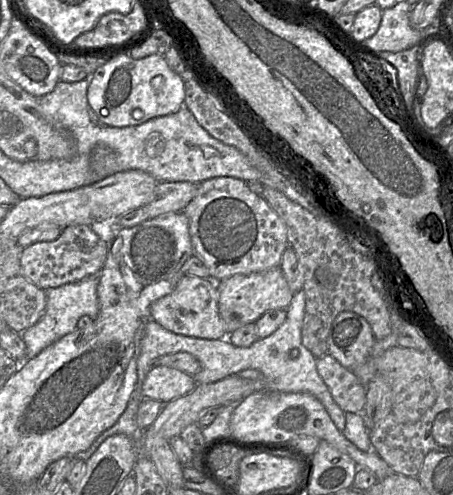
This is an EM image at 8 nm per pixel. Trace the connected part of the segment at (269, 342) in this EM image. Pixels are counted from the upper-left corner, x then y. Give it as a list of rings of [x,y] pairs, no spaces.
[[[303,289],[294,293],[293,299],[288,306],[287,310],[287,318],[284,323],[272,334],[267,336],[266,338],[258,338],[252,345],[248,347],[237,347],[233,345],[228,338],[222,339],[203,339],[203,338],[195,338],[190,336],[185,336],[181,334],[173,333],[164,327],[162,327],[159,323],[157,323],[152,318],[148,319],[144,326],[144,335],[140,343],[140,353],[137,360],[137,382],[135,384],[135,388],[130,396],[130,399],[127,403],[126,409],[123,414],[119,417],[117,422],[102,432],[92,443],[88,450],[85,451],[83,457],[86,461],[98,448],[99,446],[109,437],[113,435],[126,435],[131,438],[136,438],[139,434],[139,428],[137,425],[137,412],[140,406],[140,403],[143,399],[141,386],[144,381],[144,378],[151,367],[155,364],[155,360],[158,358],[173,354],[177,352],[187,352],[193,355],[200,363],[200,370],[197,374],[193,376],[196,385],[202,385],[207,383],[216,382],[222,380],[228,376],[236,375],[239,372],[247,369],[255,369],[260,371],[263,378],[265,379],[265,387],[268,390],[262,391],[279,391],[286,393],[308,393],[316,397],[320,403],[324,406],[330,418],[334,422],[335,426],[343,432],[345,437],[350,440],[353,444],[355,444],[359,449],[363,451],[374,451],[373,445],[370,440],[370,436],[368,433],[368,428],[366,427],[366,419],[363,413],[354,413],[347,412],[345,413],[340,406],[334,401],[328,387],[320,377],[317,371],[317,358],[313,356],[313,354],[302,344],[302,325],[305,314],[305,292]]]

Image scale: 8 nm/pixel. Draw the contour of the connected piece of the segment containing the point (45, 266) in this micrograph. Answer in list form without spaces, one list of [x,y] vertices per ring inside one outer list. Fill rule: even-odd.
[[[70,225],[62,228],[61,235],[54,241],[36,242],[23,248],[20,265],[28,280],[46,290],[99,275],[106,262],[107,254],[108,242],[104,241],[90,226]]]

